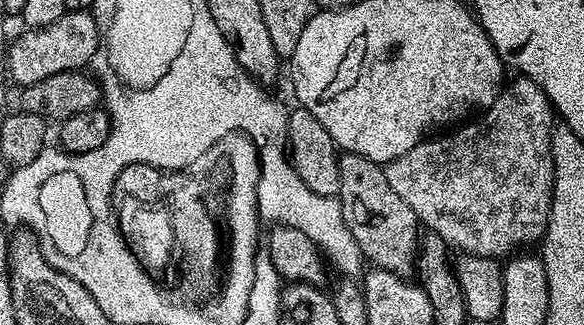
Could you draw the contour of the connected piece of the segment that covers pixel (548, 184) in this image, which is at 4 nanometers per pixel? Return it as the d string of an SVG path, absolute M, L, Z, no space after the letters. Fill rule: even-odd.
M515 77L510 83L511 80L500 90L493 105L478 118L455 129L460 131L440 139L424 138L422 143L413 145L409 153L401 153L401 157L385 167L390 187L413 209L420 224L427 231L437 233L448 248L455 250L456 247L456 252L465 255L480 255L486 259L507 257L516 249L526 248L523 247L526 243L538 244L547 231L555 180L551 129L557 112L532 79Z

